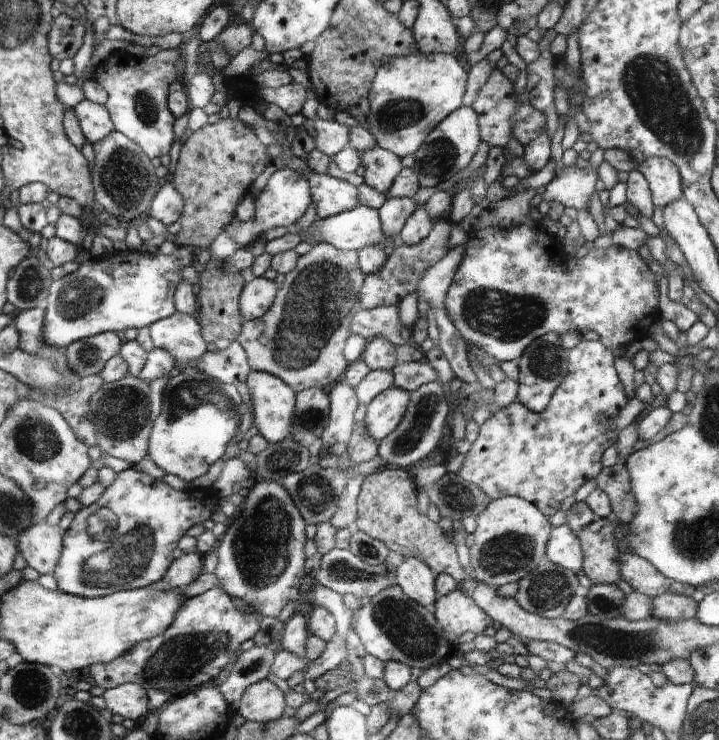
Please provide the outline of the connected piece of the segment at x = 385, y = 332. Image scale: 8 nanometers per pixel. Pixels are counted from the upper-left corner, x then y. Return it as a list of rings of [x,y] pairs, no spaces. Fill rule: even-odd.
[[[379,305],[358,311],[349,323],[349,334],[366,340],[383,337],[394,347],[411,345],[411,328],[401,324],[398,305]]]

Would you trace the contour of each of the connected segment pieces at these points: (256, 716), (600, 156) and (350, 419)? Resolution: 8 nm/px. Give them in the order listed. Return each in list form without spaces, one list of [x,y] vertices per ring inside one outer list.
[[[269,679],[250,684],[242,695],[238,713],[246,721],[275,722],[284,714],[286,700],[280,688]]]
[[[598,148],[590,159],[586,168],[564,167],[547,186],[542,195],[548,203],[557,202],[562,207],[573,207],[577,211],[587,209],[592,192],[595,192],[596,181],[599,179],[598,169],[604,161],[605,150]]]
[[[347,382],[335,383],[328,390],[329,422],[322,434],[325,447],[341,450],[350,441],[356,424],[355,411],[359,406],[355,388]]]

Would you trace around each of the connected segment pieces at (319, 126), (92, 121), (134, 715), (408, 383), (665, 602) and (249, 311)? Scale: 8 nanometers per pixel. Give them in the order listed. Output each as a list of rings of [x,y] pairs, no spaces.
[[[319,117],[313,121],[318,136],[315,139],[316,148],[330,159],[334,159],[347,145],[349,145],[350,128],[339,124],[334,119],[327,122]]]
[[[84,100],[75,110],[81,119],[87,140],[93,145],[100,143],[107,135],[114,132],[112,116],[104,105],[92,102],[92,100]]]
[[[126,683],[106,689],[101,696],[104,697],[108,710],[112,714],[120,714],[122,718],[135,721],[150,710],[149,696],[146,696],[145,688],[139,684]]]
[[[410,361],[405,364],[396,364],[391,370],[394,376],[392,386],[415,392],[420,386],[438,380],[437,372],[429,363]]]
[[[666,592],[652,598],[652,617],[658,620],[690,620],[696,617],[698,603],[692,597]]]
[[[264,277],[254,278],[243,287],[239,310],[244,321],[260,319],[273,307],[277,297],[277,285]]]

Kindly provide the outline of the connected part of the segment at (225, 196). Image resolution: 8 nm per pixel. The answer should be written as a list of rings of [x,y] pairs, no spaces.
[[[229,117],[190,134],[180,150],[176,173],[170,177],[185,202],[184,214],[178,220],[182,228],[171,238],[176,245],[208,249],[214,243],[216,236],[232,222],[238,200],[270,164],[267,147],[260,144],[246,124]]]

